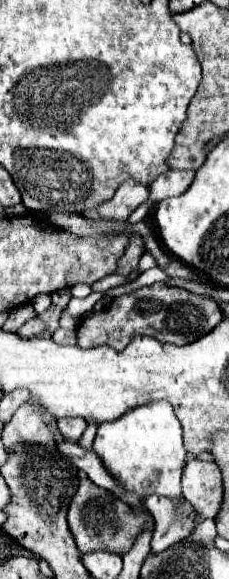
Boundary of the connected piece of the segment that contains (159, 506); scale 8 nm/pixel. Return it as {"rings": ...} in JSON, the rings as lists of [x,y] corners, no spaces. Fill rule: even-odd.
{"rings":[[[151,494],[143,500],[143,504],[155,520],[155,532],[153,532],[153,540],[151,540],[151,554],[163,552],[171,544],[187,538],[191,534],[191,530],[197,526],[197,520],[193,516],[189,516],[189,518],[179,518],[177,516],[177,508],[183,504],[183,500],[173,502],[165,496]]]}

